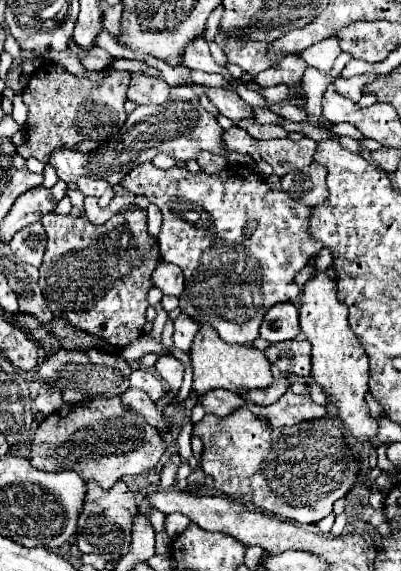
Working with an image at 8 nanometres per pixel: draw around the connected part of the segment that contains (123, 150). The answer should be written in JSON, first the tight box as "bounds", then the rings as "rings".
{"bounds":[51,86,255,186],"rings":[[[179,86],[179,88],[171,90],[169,100],[165,104],[137,106],[127,116],[125,128],[121,128],[119,136],[113,142],[103,144],[101,148],[97,148],[97,152],[87,152],[87,154],[69,152],[69,150],[53,152],[51,166],[55,168],[59,180],[63,180],[67,184],[75,182],[81,176],[89,176],[89,178],[103,178],[115,186],[121,182],[121,178],[127,174],[127,170],[133,170],[137,164],[153,160],[159,152],[187,162],[191,158],[197,158],[197,152],[201,152],[201,150],[221,154],[221,156],[227,154],[227,160],[231,164],[241,164],[241,166],[249,166],[249,168],[255,166],[251,156],[227,152],[227,148],[223,146],[223,142],[219,138],[219,124],[213,118],[213,114],[209,114],[207,110],[201,108],[199,98],[193,94],[191,86]]]}

